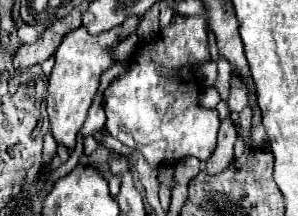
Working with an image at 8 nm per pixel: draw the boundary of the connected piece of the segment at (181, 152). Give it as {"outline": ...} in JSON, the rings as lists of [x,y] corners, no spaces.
{"outline":[[[176,16],[172,24],[162,30],[162,40],[142,44],[136,50],[134,60],[130,62],[130,72],[118,76],[104,92],[106,128],[128,148],[138,148],[152,168],[158,168],[166,160],[180,160],[184,156],[198,156],[198,160],[204,162],[206,158],[210,158],[216,146],[220,128],[218,112],[214,108],[206,110],[198,104],[200,80],[196,80],[192,72],[192,66],[196,62],[204,62],[210,58],[206,28],[208,26],[202,16]]]}

